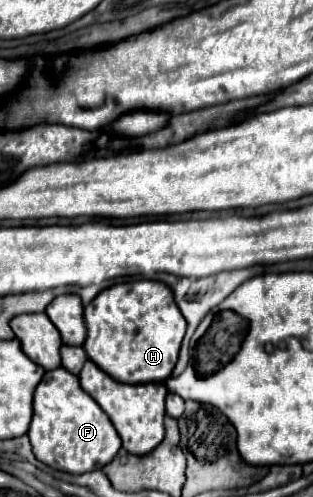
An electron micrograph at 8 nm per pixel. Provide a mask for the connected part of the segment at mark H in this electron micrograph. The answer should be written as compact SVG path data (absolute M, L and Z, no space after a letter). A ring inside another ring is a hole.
M131 281L119 283L105 291L101 291L87 307L85 307L85 325L87 325L87 341L85 353L87 357L97 363L107 375L121 383L151 383L151 381L165 381L179 357L179 347L185 337L185 319L173 299L173 291L159 281Z

